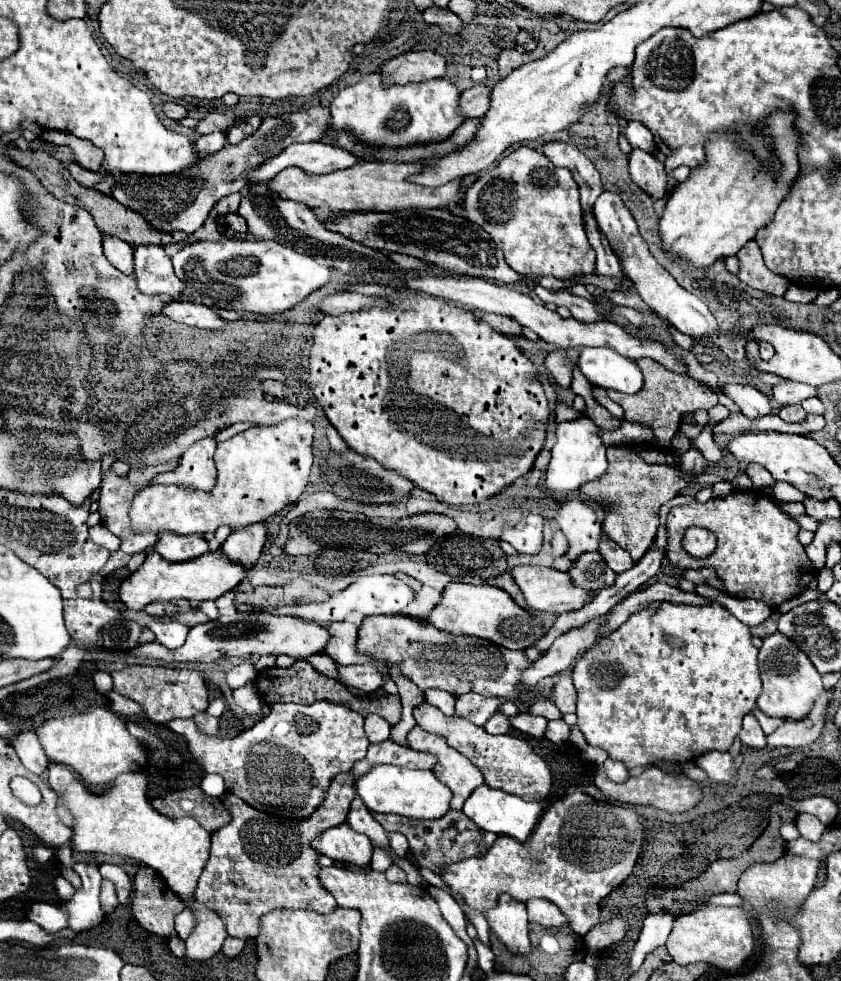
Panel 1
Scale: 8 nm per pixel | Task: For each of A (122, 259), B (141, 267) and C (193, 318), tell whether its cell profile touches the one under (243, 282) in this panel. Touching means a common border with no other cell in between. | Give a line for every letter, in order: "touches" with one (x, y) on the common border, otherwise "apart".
A: apart
B: touches (177, 275)
C: touches (202, 304)

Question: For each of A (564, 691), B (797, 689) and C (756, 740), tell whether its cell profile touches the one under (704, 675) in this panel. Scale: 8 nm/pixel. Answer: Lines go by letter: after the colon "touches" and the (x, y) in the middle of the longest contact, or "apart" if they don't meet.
A: touches (576, 692)
B: touches (759, 677)
C: touches (742, 721)

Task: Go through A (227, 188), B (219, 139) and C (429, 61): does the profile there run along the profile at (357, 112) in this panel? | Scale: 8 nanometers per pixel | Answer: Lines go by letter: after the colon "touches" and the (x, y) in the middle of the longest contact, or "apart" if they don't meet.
A: touches (330, 115)
B: apart
C: touches (406, 83)

